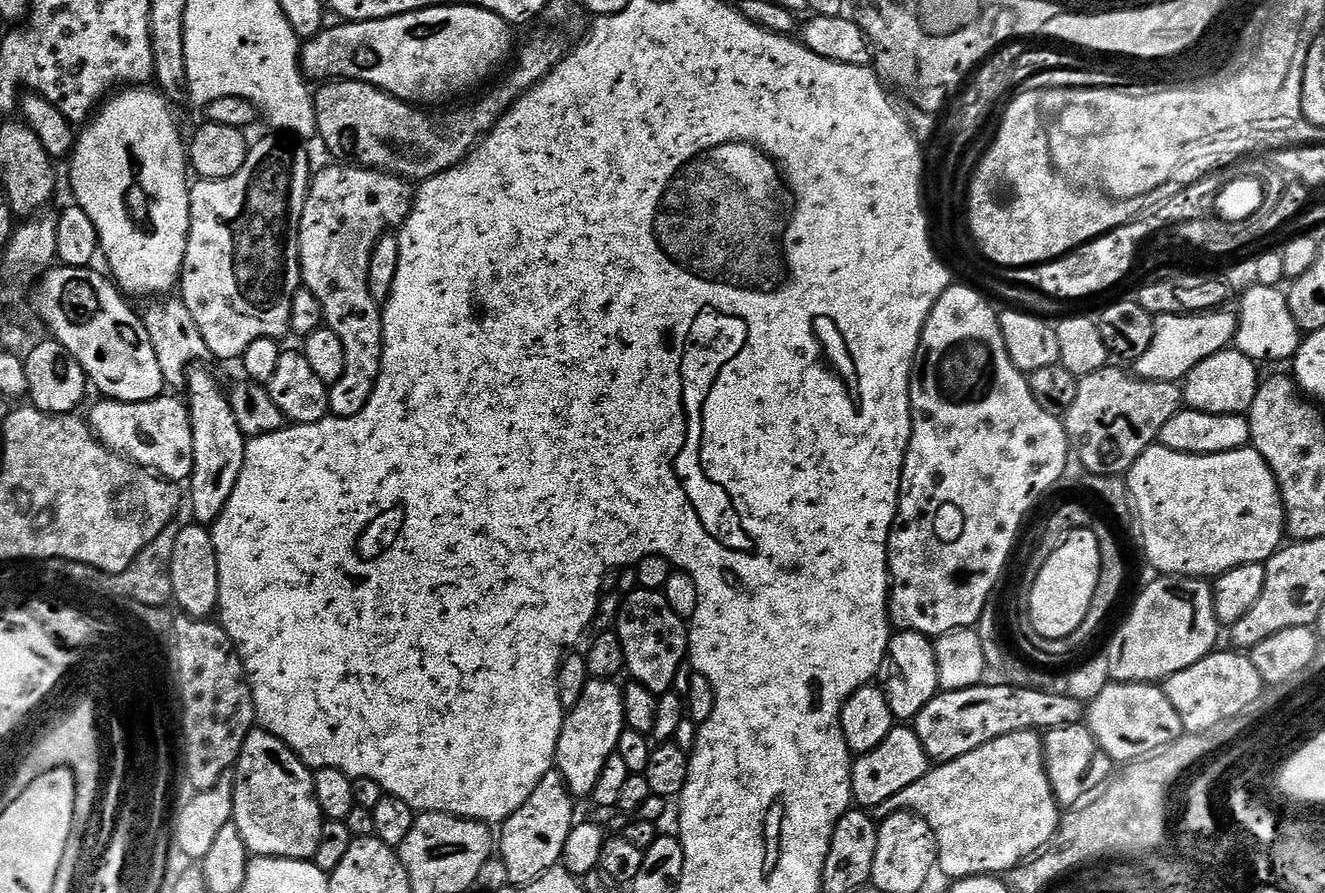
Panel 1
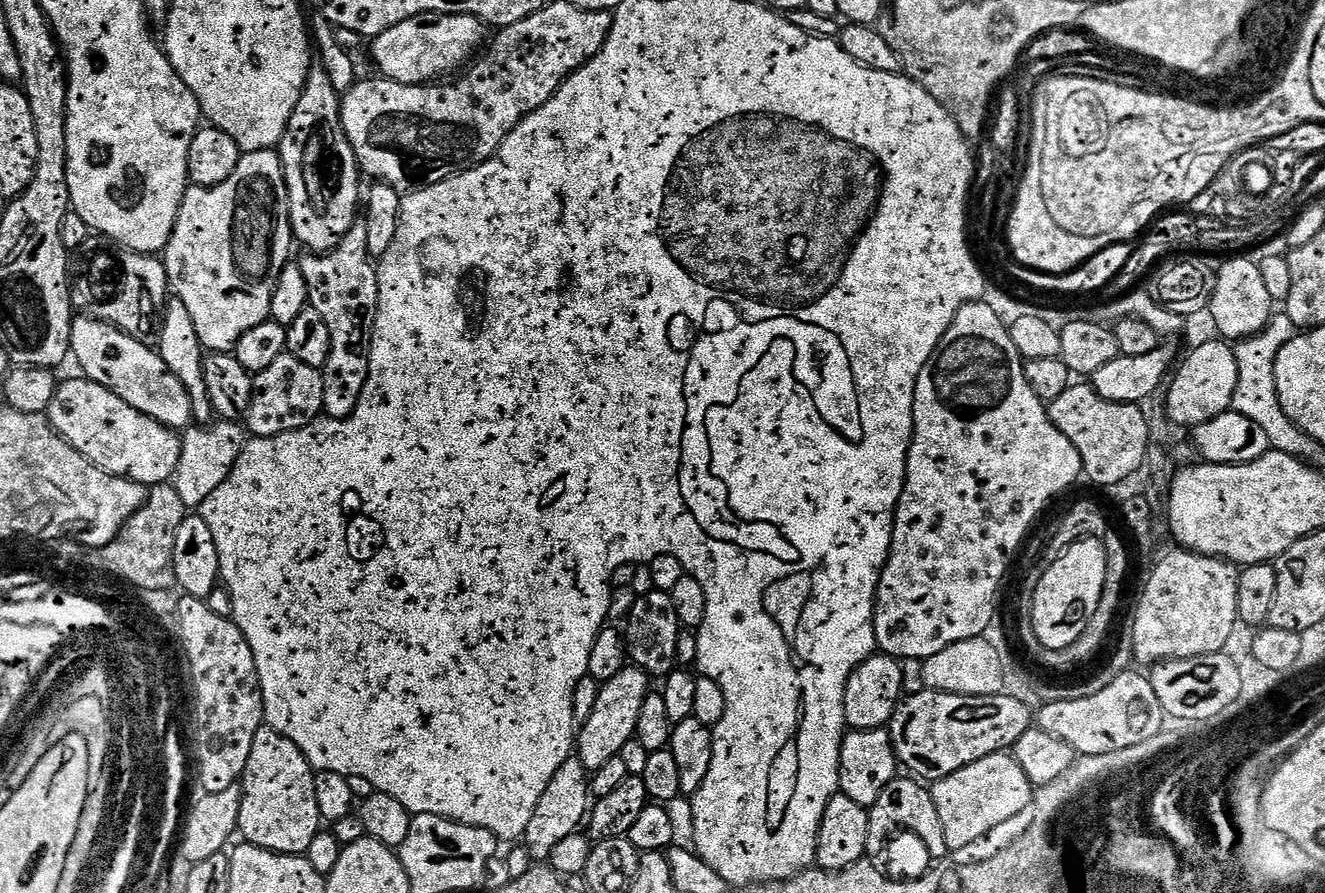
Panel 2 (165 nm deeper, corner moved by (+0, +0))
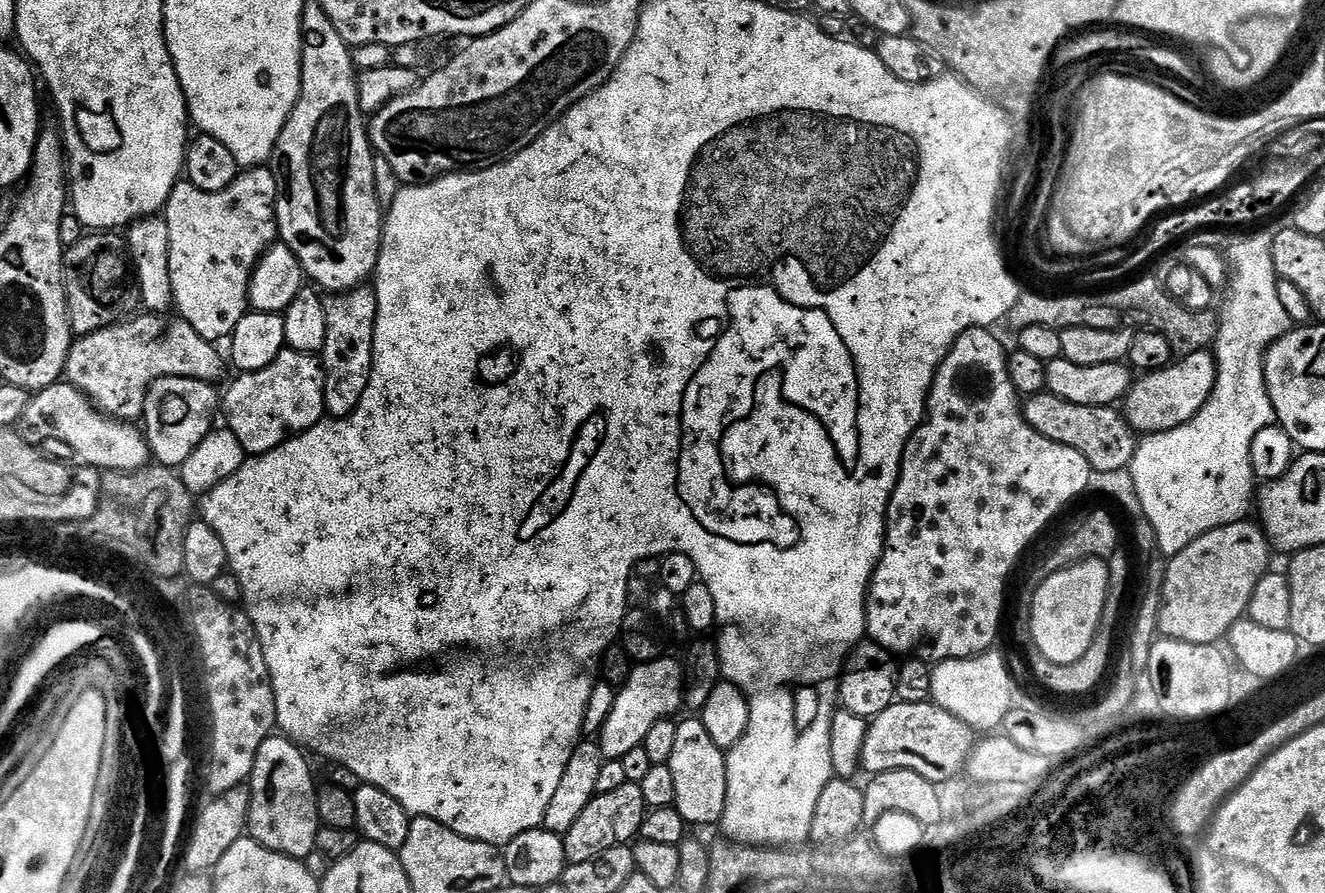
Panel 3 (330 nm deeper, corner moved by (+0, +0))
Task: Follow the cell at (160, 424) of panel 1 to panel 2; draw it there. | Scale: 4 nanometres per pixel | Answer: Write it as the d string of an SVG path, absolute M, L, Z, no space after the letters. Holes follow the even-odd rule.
M87 378L68 380L59 385L46 413L52 428L78 454L82 454L94 466L115 476L125 476L139 484L155 486L169 483L178 470L181 437L175 431L159 424L154 418L134 410L130 402L122 402L118 394L114 394L106 386Z

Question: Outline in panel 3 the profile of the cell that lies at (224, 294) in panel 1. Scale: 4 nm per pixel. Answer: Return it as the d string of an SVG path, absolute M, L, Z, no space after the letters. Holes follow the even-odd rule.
M261 166L241 171L236 180L226 190L221 192L203 192L187 182L177 182L174 190L170 194L166 207L162 215L168 222L170 230L170 286L172 287L172 302L178 316L190 324L202 336L202 338L221 342L227 341L231 337L238 322L244 314L249 311L248 284L252 280L252 272L256 269L260 256L271 248L278 240L278 229L276 226L276 175L272 173L271 167Z

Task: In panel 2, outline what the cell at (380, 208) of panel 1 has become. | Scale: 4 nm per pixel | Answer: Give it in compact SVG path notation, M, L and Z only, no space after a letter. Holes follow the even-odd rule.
M364 222L353 224L333 252L304 254L298 260L302 275L306 277L309 305L322 314L322 322L330 330L330 358L324 373L324 411L329 420L347 420L354 414L368 381L370 350L378 318L380 295L378 271L367 250Z

